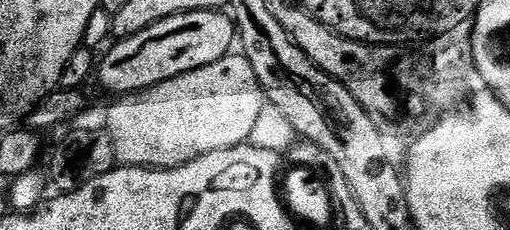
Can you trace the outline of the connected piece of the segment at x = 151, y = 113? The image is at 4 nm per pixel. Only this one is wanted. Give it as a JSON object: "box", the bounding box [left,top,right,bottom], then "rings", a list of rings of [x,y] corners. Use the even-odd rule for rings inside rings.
{"box":[106,54,266,168],"rings":[[[229,54],[210,66],[190,70],[178,78],[170,78],[145,92],[125,95],[108,112],[106,131],[114,142],[117,161],[133,168],[181,168],[206,154],[247,145],[266,97],[260,89],[254,66],[242,54]]]}

